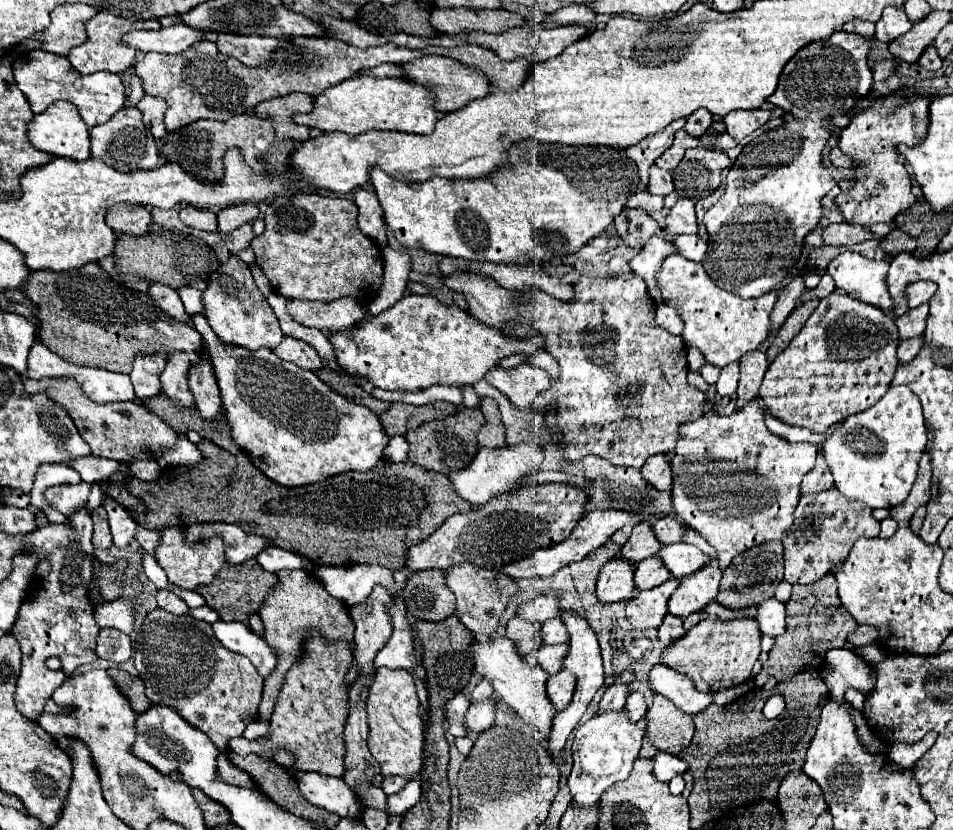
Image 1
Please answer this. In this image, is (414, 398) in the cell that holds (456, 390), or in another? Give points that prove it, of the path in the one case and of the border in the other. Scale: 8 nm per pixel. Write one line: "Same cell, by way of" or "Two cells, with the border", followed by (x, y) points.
Same cell, by way of (435, 392)

